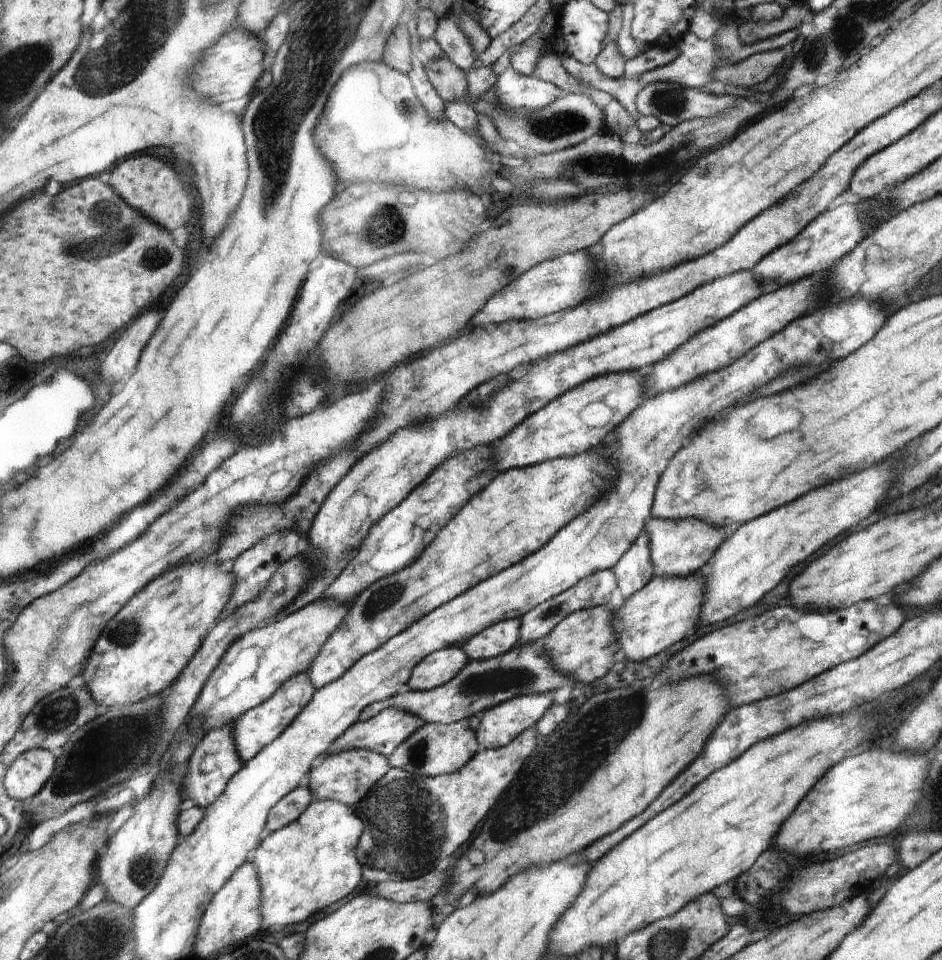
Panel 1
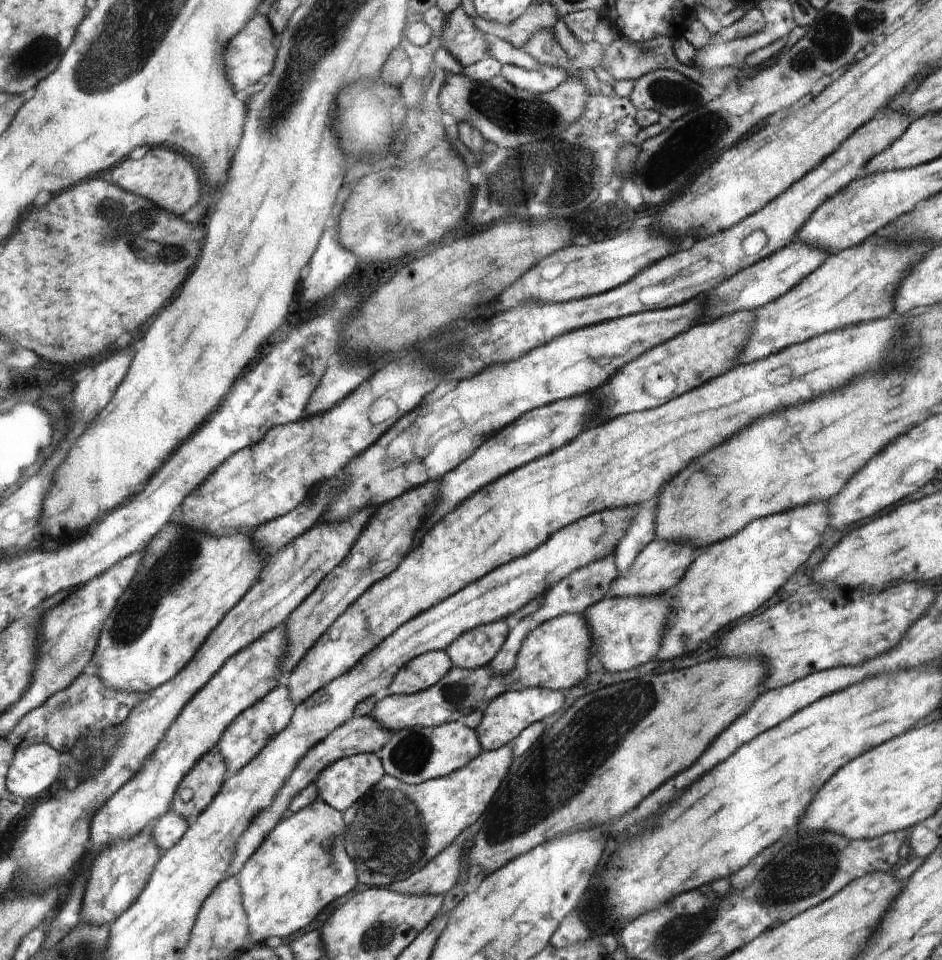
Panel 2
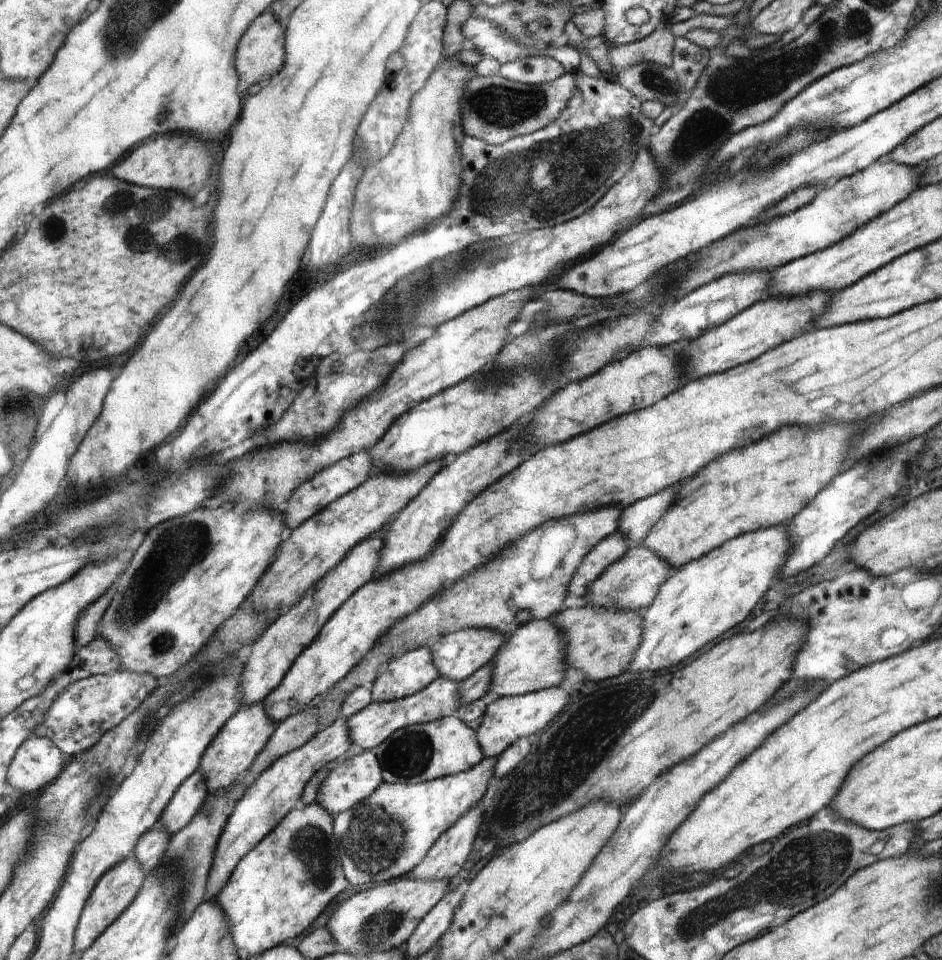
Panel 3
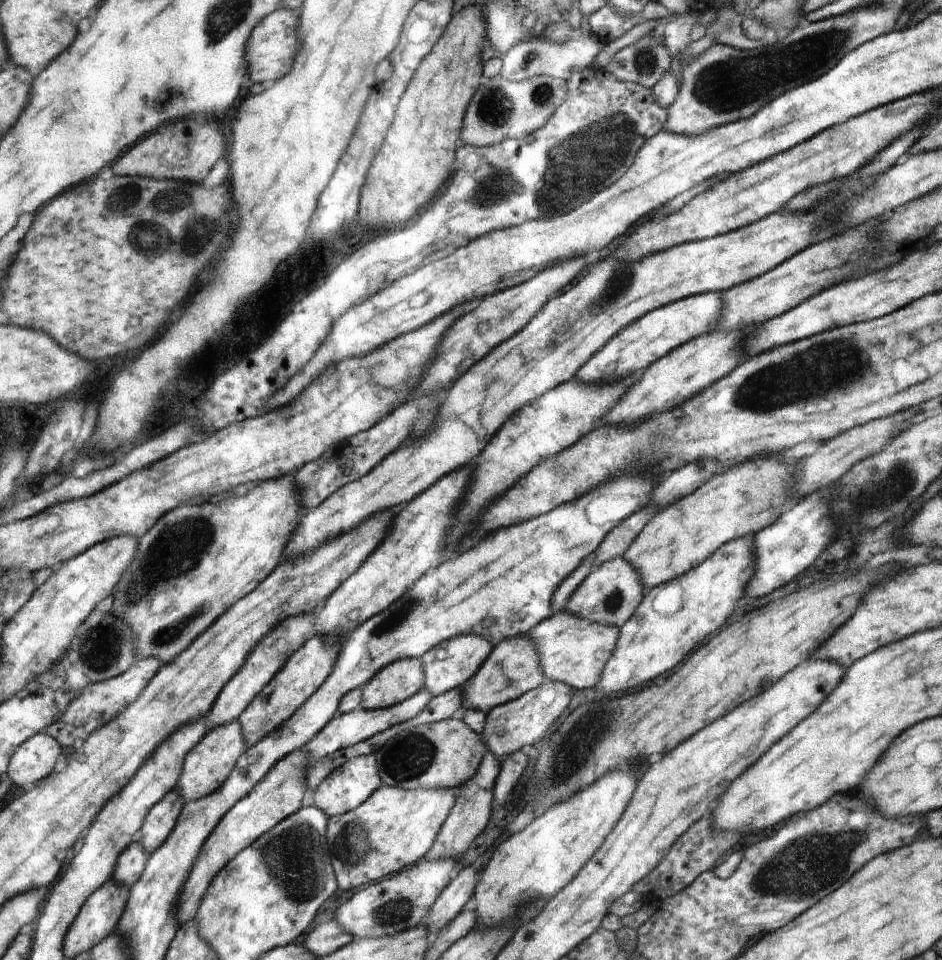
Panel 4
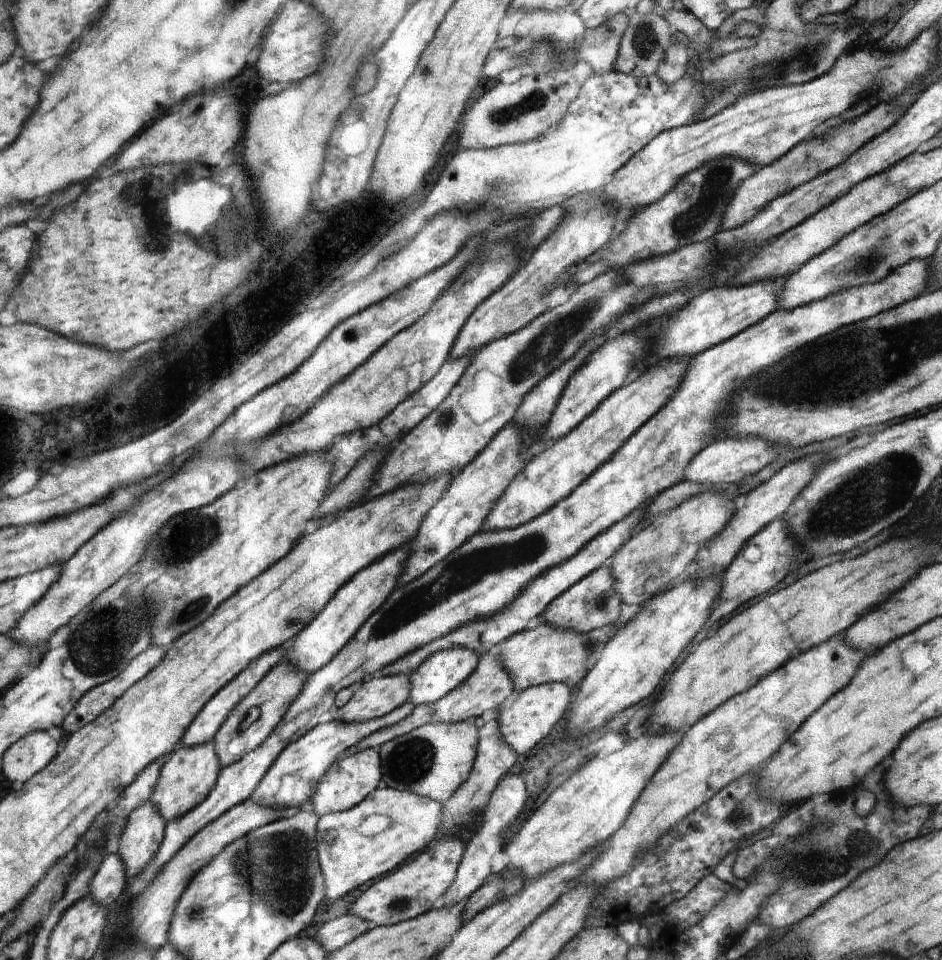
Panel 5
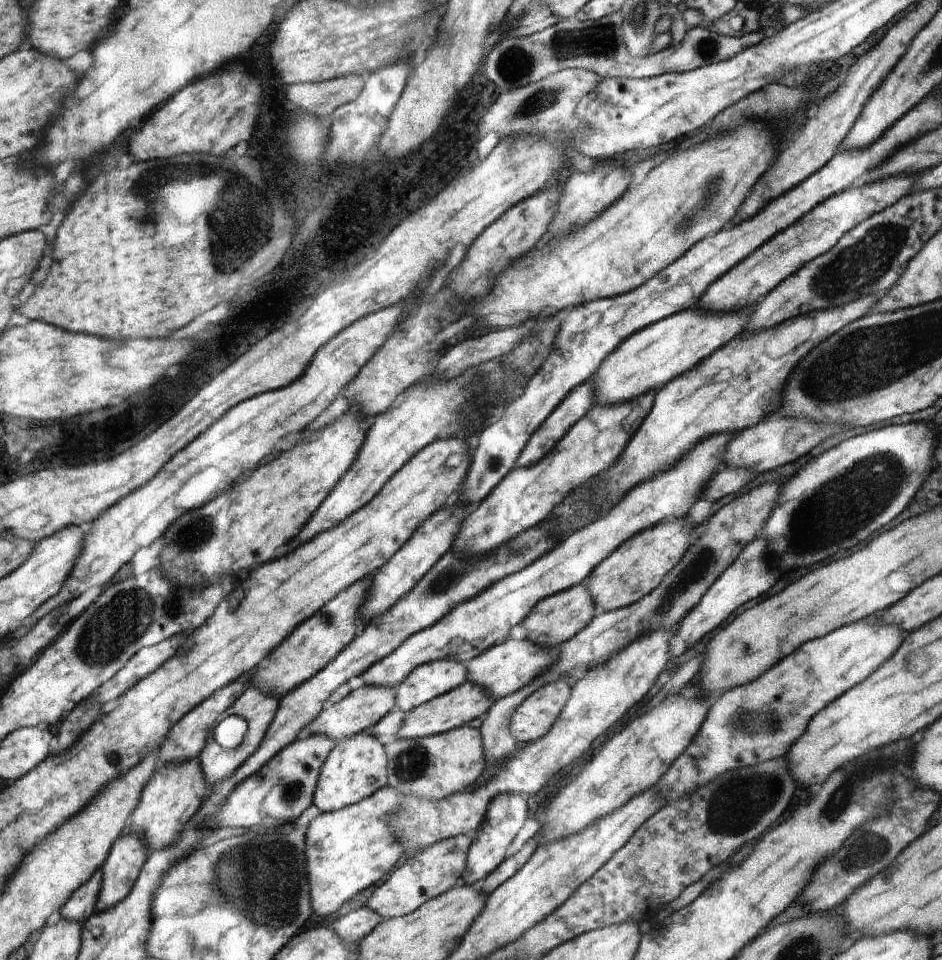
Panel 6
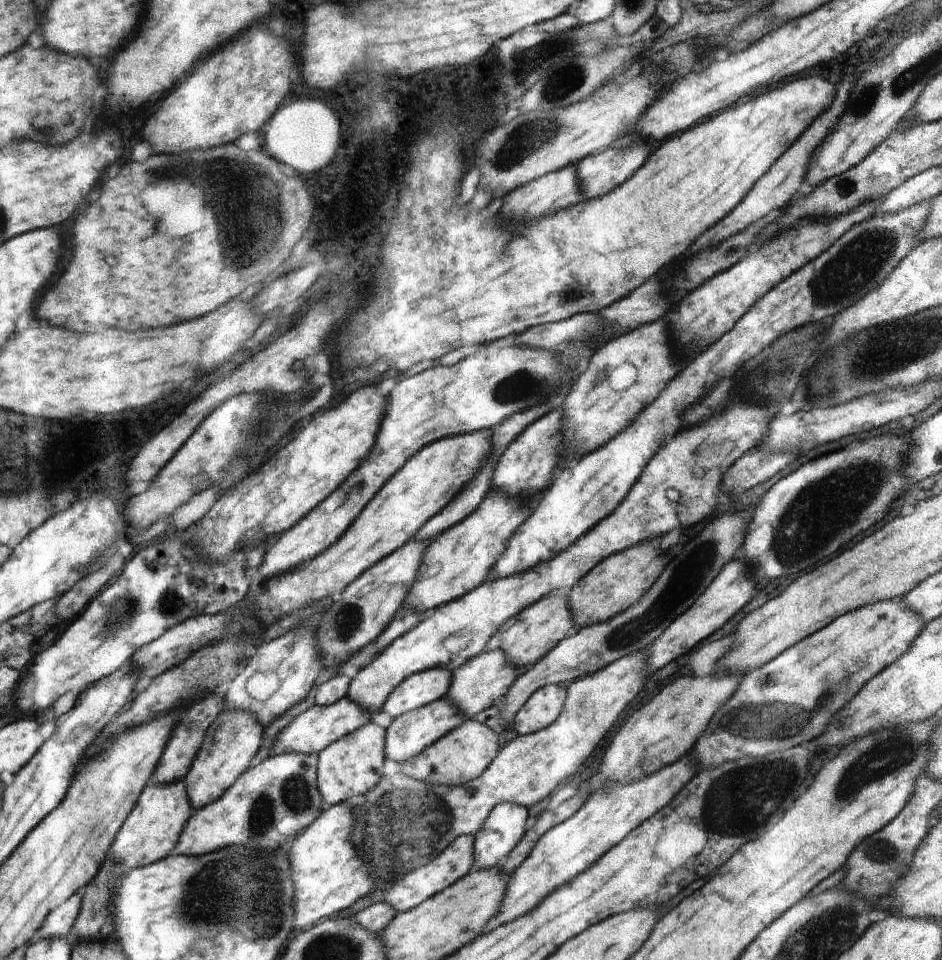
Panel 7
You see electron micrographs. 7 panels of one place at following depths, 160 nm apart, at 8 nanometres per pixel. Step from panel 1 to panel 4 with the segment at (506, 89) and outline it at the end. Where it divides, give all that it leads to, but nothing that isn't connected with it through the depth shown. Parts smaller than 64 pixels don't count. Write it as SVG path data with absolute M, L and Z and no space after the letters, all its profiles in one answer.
M585 26L579 31L572 30L569 41L562 44L556 44L546 36L532 38L525 43L520 43L511 48L502 56L501 71L503 79L507 80L530 80L536 76L552 76L552 78L564 78L568 80L576 70L582 70L584 66L592 66L594 58L598 58L602 52L604 44L594 36Z

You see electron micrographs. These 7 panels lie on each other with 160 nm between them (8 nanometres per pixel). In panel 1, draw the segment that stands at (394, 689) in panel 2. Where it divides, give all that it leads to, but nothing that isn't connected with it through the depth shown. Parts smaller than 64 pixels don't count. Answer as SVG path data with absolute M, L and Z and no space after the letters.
M446 647L424 657L415 666L407 682L414 691L427 691L446 684L458 676L470 662L463 647Z

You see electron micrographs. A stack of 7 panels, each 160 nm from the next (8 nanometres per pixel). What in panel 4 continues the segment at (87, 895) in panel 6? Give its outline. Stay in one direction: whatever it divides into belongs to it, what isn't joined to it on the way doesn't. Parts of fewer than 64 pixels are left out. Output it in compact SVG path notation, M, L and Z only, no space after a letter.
M140 840L132 843L120 857L116 880L121 885L132 888L141 881L144 871L149 865L151 854L143 847Z

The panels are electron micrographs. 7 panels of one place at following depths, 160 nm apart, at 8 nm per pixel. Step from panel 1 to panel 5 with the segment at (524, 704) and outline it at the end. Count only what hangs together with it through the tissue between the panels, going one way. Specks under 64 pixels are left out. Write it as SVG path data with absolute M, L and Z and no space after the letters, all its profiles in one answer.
M546 683L534 685L519 691L519 695L508 704L499 706L500 732L512 750L519 754L526 754L532 750L542 738L552 732L556 722L566 714L570 706L570 688L566 683Z

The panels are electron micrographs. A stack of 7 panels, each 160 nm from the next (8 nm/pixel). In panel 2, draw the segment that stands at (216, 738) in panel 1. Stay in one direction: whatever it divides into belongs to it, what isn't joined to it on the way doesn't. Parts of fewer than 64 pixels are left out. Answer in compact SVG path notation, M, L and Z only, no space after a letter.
M216 750L208 752L179 786L173 802L174 811L192 821L208 808L222 792L227 778L227 763Z

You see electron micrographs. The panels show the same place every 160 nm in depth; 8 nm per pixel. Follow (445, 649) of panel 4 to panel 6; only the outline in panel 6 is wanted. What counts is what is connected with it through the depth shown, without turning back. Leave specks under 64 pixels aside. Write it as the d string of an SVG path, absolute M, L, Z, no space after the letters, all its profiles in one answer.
M444 659L419 666L395 687L397 708L406 713L468 680L463 662Z

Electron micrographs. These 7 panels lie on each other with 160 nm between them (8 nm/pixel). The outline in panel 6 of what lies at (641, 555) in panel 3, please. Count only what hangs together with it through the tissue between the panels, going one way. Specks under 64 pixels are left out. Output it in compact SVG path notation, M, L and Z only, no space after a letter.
M586 581L580 585L573 586L571 589L562 593L552 595L540 601L532 612L522 621L525 628L528 629L528 636L537 645L546 648L553 648L575 636L584 627L588 626L599 612L599 602L593 597Z

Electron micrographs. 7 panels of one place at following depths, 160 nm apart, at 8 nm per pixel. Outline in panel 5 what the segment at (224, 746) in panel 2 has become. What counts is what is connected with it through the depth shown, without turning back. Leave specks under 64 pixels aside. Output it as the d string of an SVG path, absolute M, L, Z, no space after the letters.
M214 740L200 746L181 746L172 754L162 773L152 803L156 803L168 822L183 817L202 804L215 788L215 782L222 772L221 760L215 750Z

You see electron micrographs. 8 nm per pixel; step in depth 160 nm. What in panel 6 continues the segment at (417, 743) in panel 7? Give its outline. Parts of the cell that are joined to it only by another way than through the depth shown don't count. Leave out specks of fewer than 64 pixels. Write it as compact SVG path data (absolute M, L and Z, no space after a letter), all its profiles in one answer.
M465 681L463 685L457 686L450 692L434 697L431 701L425 702L416 709L406 712L403 725L400 727L396 739L415 739L443 733L459 726L466 725L475 718L484 716L495 700L488 689L476 683Z

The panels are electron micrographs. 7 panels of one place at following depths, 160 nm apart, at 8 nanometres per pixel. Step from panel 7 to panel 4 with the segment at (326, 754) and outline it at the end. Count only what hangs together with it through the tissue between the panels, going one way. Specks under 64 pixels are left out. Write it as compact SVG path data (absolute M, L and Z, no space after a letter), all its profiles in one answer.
M360 755L342 763L333 770L314 790L314 806L323 810L329 817L353 811L371 797L371 794L382 784L378 762L374 755Z

